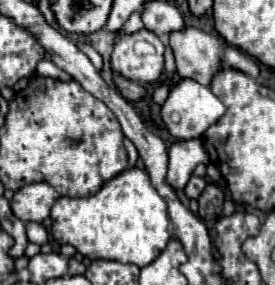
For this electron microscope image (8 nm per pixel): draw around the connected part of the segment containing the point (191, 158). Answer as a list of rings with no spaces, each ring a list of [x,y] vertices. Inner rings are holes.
[[[200,139],[172,143],[172,147],[168,149],[168,155],[172,155],[172,163],[168,165],[168,183],[174,189],[186,187],[186,183],[192,177],[192,171],[198,163],[204,163],[204,165],[210,163]]]

